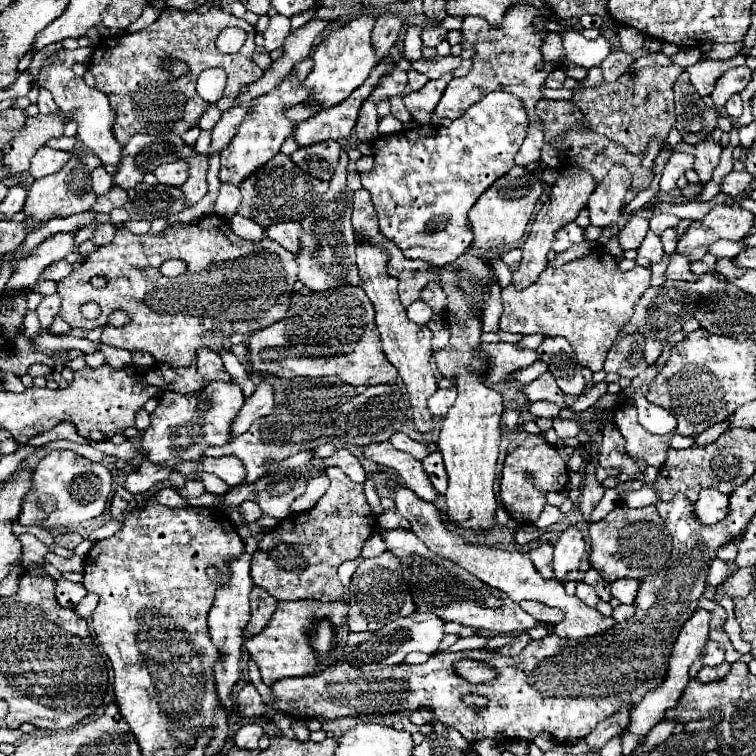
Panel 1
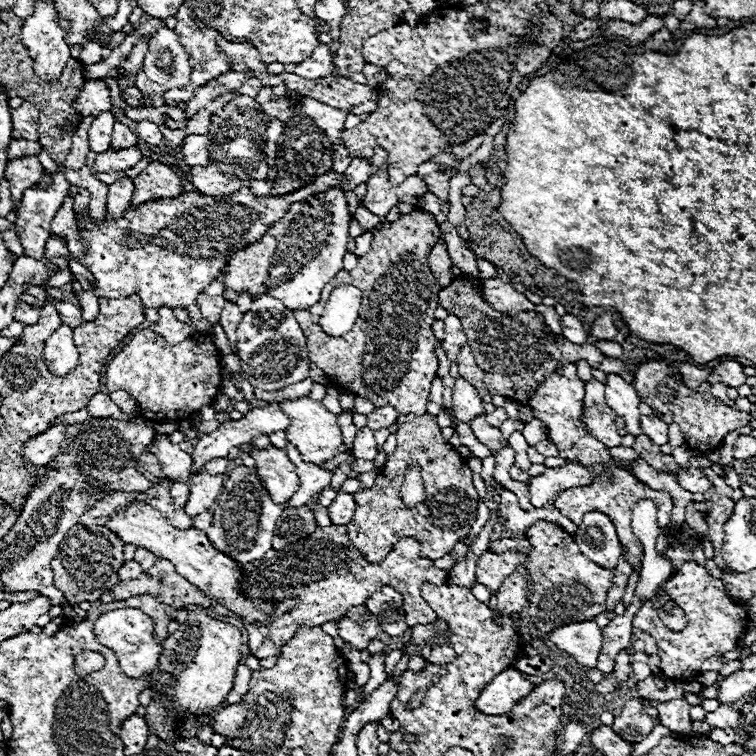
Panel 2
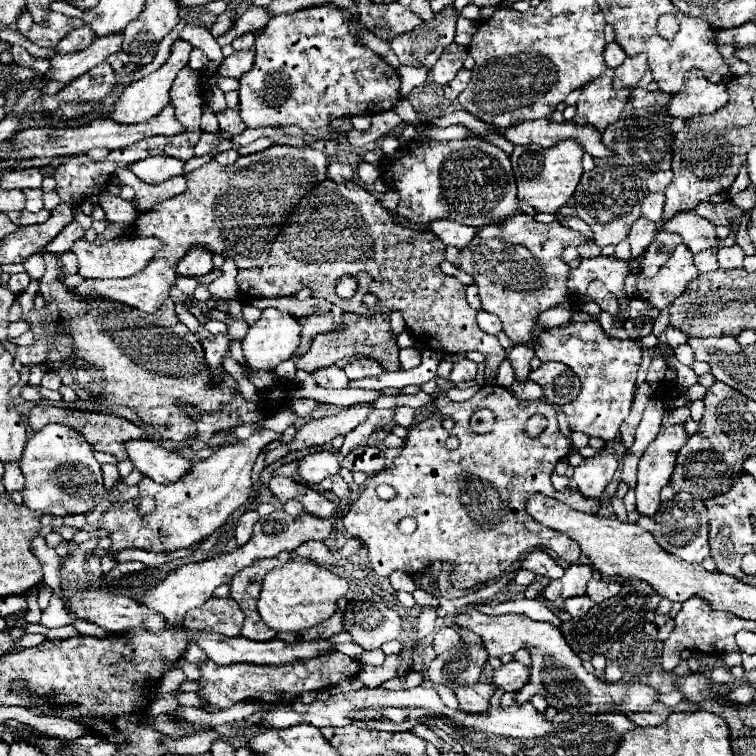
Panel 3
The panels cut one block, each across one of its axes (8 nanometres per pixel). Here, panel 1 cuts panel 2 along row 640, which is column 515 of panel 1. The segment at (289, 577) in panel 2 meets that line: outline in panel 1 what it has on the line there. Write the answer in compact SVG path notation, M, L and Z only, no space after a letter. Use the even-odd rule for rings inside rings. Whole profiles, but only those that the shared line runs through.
M572 166L568 170L562 170L560 172L560 178L556 180L556 184L552 186L550 190L550 200L546 204L542 204L540 212L536 214L534 222L532 222L532 228L530 228L530 234L528 234L528 240L522 248L524 256L522 256L522 262L520 262L520 268L518 272L514 272L512 276L512 284L516 286L516 290L524 290L526 286L530 286L532 282L536 282L536 278L540 276L540 272L546 268L548 260L546 260L546 254L552 250L552 238L554 238L554 232L560 228L560 226L566 226L568 222L576 220L578 212L586 206L586 200L588 196L592 194L592 190L596 188L596 182L594 178L584 170L580 170L578 166Z

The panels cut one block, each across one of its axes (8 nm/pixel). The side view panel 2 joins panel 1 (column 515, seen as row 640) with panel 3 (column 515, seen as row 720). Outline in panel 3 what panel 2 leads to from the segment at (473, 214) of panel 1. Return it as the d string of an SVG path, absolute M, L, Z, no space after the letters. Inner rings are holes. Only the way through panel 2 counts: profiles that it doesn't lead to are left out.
M562 140L548 150L542 150L538 146L516 146L510 160L518 184L518 198L532 204L538 212L554 214L574 194L580 176L584 174L582 154L584 154L582 144L576 140Z

